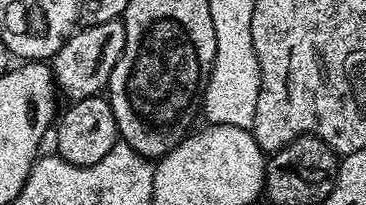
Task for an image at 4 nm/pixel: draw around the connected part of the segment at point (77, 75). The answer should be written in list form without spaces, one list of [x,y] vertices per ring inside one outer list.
[[[121,19],[111,23],[86,25],[70,33],[63,47],[59,47],[59,51],[51,58],[53,76],[60,92],[64,96],[66,93],[70,102],[98,96],[108,86],[111,71],[115,71],[115,63],[119,63],[119,55],[123,55],[123,43],[126,41],[127,31]]]

